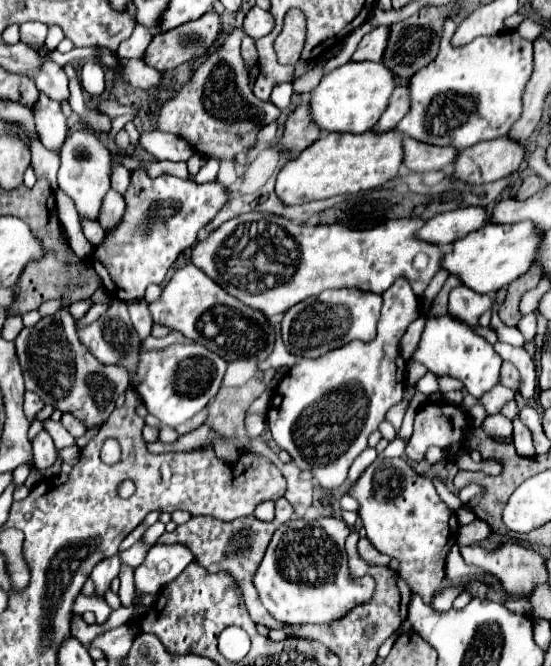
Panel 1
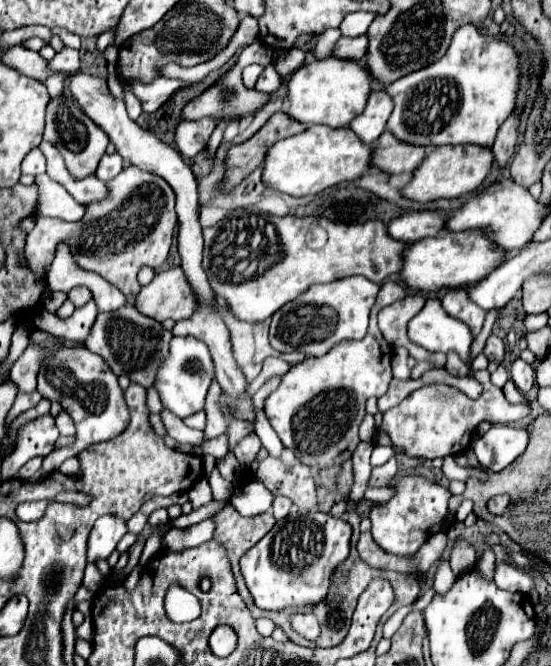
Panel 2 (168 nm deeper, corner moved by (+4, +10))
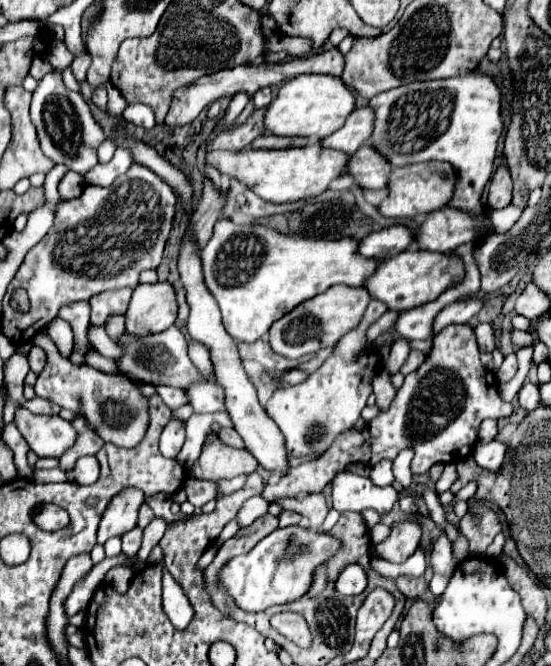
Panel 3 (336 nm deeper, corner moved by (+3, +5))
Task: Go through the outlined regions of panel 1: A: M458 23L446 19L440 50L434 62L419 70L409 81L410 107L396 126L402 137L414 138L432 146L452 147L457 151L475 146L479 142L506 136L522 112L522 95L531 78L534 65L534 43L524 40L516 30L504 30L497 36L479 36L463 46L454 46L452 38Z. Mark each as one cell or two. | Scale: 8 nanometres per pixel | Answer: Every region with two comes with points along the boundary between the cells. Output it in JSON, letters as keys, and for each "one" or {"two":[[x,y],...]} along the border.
{"A":"one"}

